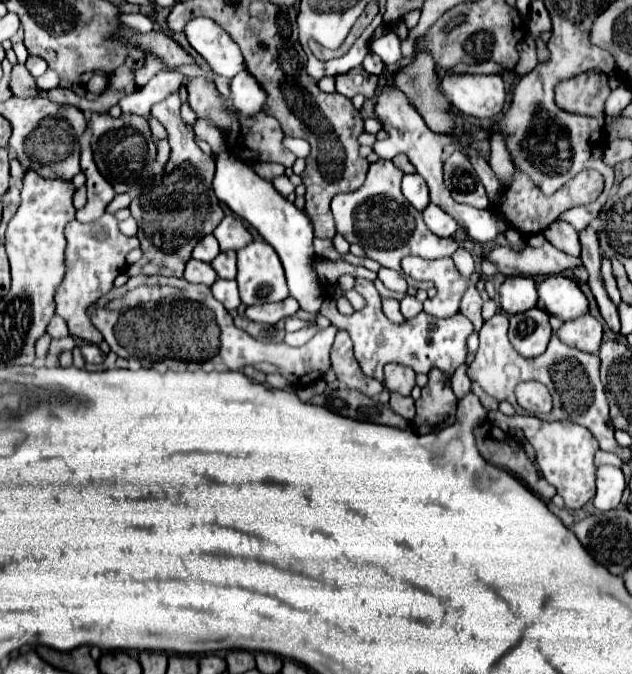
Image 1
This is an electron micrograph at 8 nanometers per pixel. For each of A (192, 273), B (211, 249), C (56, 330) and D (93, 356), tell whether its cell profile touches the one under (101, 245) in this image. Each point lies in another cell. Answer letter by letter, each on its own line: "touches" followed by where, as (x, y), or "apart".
A: apart
B: apart
C: touches (64, 320)
D: touches (91, 342)

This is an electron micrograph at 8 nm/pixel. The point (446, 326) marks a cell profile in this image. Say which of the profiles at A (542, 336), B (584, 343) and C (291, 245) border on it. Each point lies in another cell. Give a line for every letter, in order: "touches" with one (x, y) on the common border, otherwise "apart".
A: apart
B: apart
C: touches (321, 303)

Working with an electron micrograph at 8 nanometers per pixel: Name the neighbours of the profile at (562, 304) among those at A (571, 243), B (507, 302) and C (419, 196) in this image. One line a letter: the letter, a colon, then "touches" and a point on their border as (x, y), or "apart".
A: apart
B: touches (537, 295)
C: apart

